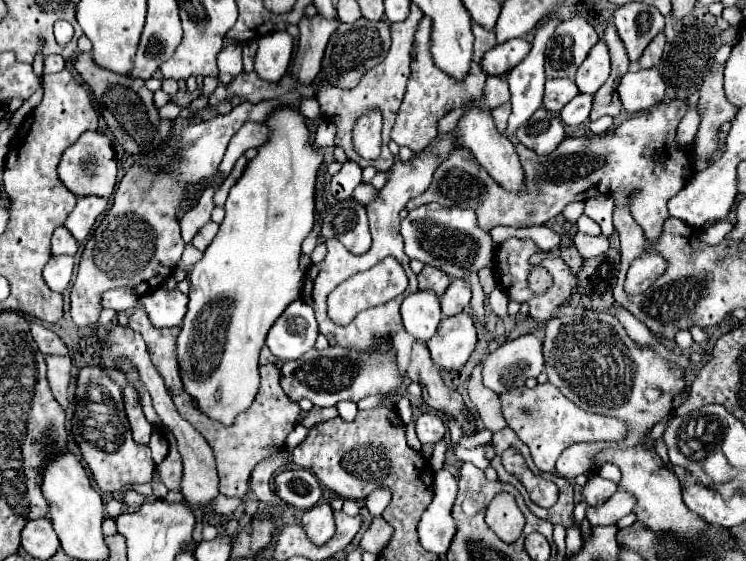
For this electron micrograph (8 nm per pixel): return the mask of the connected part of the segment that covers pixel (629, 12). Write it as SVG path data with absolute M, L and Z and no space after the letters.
M642 3L622 5L614 13L614 27L626 45L626 53L636 63L648 43L664 29L664 17L658 9Z

